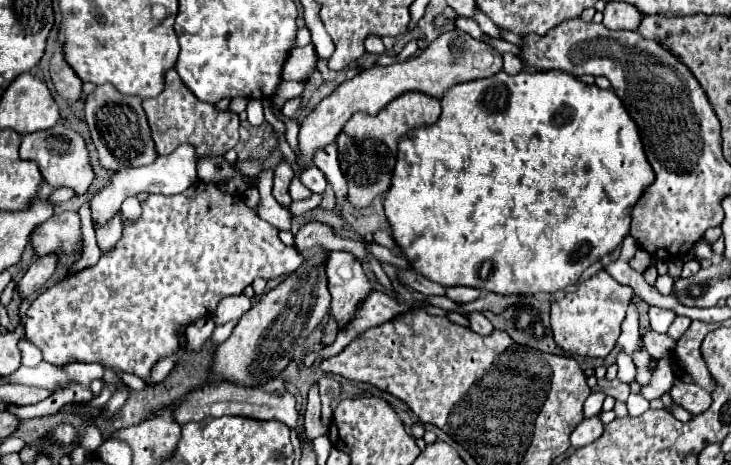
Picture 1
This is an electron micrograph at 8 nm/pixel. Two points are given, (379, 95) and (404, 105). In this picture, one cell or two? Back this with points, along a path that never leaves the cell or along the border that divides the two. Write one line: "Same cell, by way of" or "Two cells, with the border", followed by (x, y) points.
Two cells, with the border (358, 113), (364, 112), (368, 115), (377, 115), (386, 105), (389, 105), (394, 99), (404, 95), (404, 93), (417, 91), (431, 97)

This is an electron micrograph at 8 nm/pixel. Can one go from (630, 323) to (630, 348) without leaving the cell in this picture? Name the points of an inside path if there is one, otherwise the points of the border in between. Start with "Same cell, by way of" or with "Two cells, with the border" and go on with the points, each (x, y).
Same cell, by way of (632, 336)

